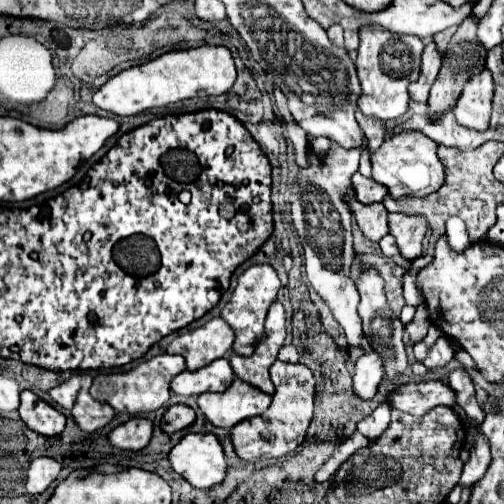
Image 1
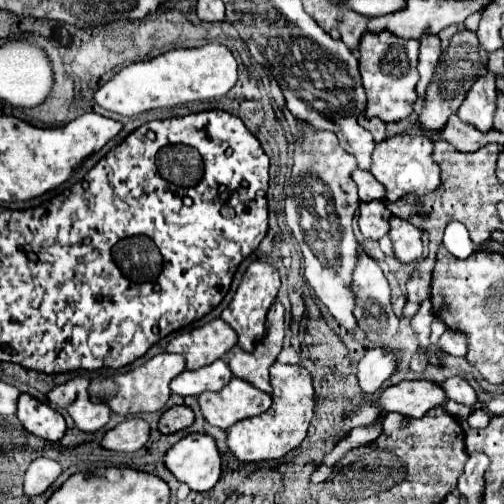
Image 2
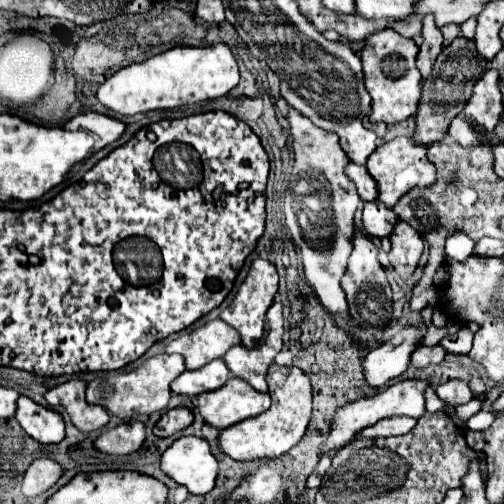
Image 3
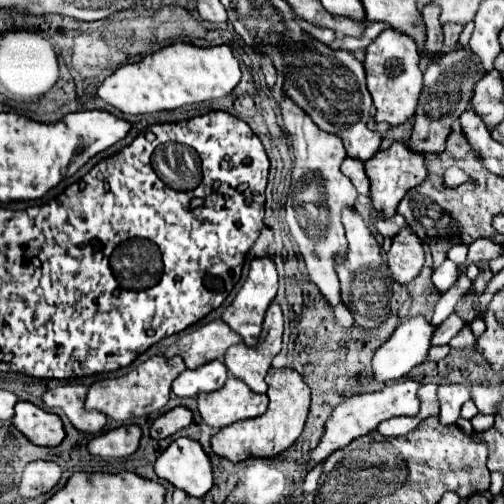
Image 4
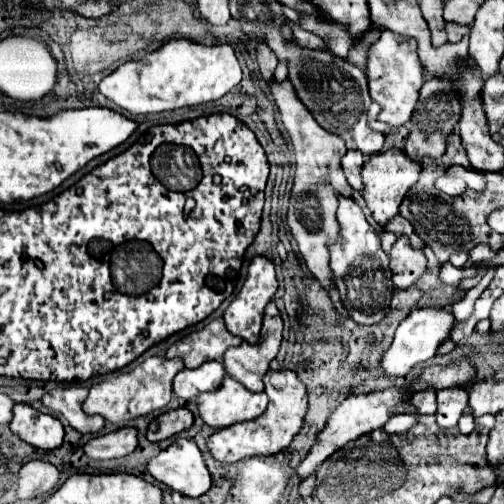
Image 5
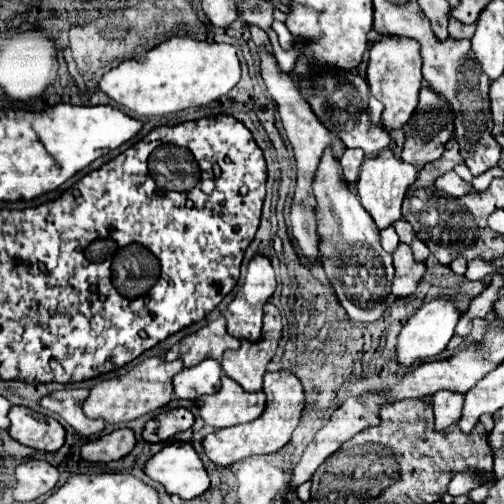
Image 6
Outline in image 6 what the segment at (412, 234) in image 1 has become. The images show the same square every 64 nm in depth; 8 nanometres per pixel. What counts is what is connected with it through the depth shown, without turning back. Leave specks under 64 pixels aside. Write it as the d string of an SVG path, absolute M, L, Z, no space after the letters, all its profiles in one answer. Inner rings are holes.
M404 242L398 244L392 256L394 256L394 270L396 270L396 276L392 282L392 294L398 298L414 294L420 278L426 272L426 266L414 260L412 250Z

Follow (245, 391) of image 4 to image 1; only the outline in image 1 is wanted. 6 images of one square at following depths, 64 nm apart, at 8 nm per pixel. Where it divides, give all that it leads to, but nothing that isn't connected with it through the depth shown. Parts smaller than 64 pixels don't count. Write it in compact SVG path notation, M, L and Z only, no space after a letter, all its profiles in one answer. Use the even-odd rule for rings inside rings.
M236 378L230 388L220 394L200 394L198 406L204 416L218 428L234 428L234 424L260 416L272 402L272 396Z

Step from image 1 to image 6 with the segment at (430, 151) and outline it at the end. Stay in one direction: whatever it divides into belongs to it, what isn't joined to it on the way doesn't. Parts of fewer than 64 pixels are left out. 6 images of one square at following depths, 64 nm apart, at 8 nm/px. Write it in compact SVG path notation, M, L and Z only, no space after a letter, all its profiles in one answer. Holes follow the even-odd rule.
M392 150L382 152L376 158L370 158L362 164L360 178L358 178L358 196L360 196L362 206L374 218L374 222L380 230L388 228L390 224L400 220L402 200L404 200L406 190L410 188L410 184L414 184L416 174L418 174L418 168L400 160L400 158L396 158Z

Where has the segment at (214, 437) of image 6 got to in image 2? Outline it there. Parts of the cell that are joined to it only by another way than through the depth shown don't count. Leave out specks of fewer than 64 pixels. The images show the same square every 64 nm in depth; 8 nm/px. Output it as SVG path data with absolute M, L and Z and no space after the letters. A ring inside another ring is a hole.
M272 364L270 366L270 384L274 388L272 392L272 406L254 418L236 422L230 430L228 430L228 448L232 450L232 454L240 460L240 462L260 462L260 460L278 460L284 454L288 454L290 450L298 448L300 442L306 438L310 420L312 420L312 410L314 410L314 386L312 386L312 376L310 372L300 366L300 364Z

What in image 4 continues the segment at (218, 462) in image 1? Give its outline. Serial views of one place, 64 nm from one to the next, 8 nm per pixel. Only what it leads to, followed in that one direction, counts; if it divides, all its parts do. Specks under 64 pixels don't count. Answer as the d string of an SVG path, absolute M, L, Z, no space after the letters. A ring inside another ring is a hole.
M176 438L156 460L154 470L160 478L168 480L170 484L174 484L176 488L184 490L190 496L204 496L210 488L212 488L212 460L210 456L204 452L202 444L198 440L192 438Z

